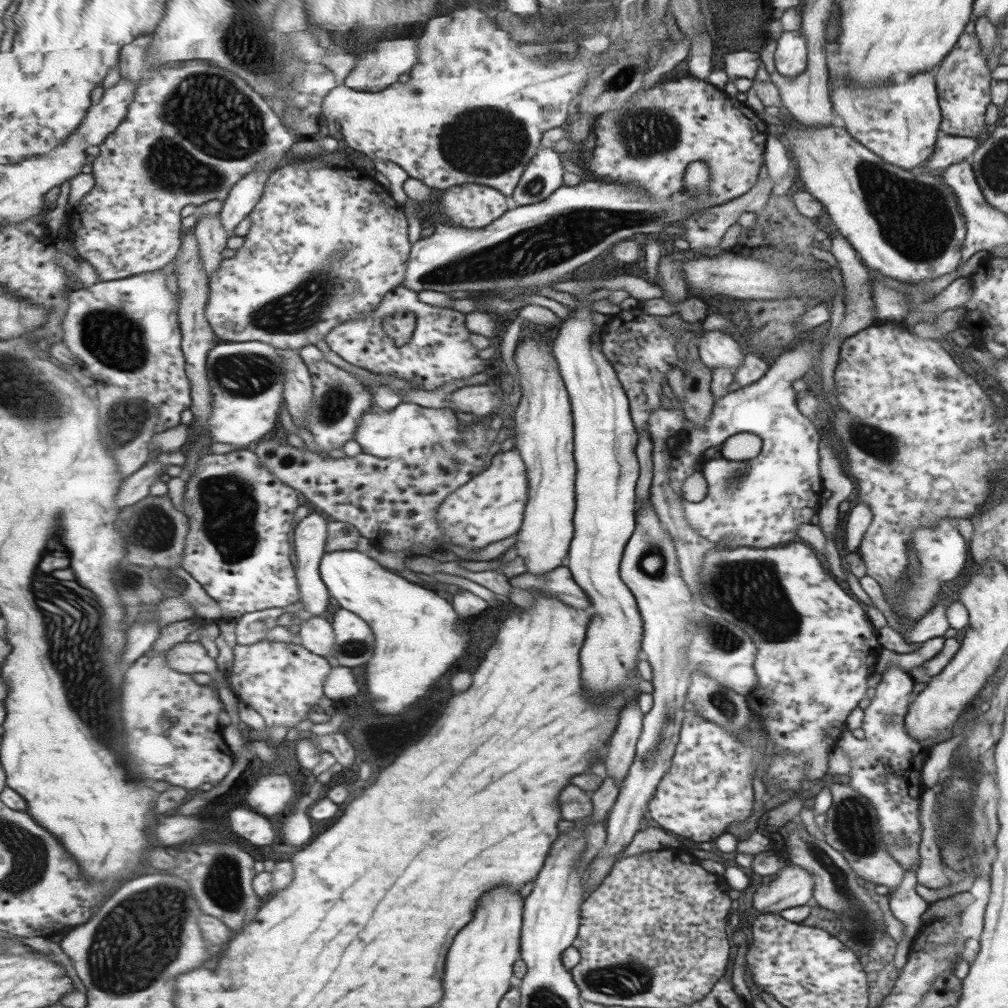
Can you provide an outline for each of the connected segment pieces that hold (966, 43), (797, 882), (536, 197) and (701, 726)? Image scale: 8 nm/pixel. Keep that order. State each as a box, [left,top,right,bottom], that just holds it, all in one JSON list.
[[936,33,990,138],[748,866,815,913],[515,147,562,206],[648,714,754,842]]

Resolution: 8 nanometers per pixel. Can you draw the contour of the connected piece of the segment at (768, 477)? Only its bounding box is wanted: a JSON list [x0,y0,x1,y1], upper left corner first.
[667,342,822,549]

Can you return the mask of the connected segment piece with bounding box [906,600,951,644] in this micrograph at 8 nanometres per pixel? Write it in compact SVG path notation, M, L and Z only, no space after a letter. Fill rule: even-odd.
M944 600L944 604L935 606L928 611L920 620L914 622L907 628L908 640L910 643L920 643L930 640L930 638L938 638L944 636L944 633L950 624L946 617L946 608L948 608L951 601Z

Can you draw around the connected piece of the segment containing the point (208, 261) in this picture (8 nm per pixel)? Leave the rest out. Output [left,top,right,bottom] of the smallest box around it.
[196,213,231,278]

